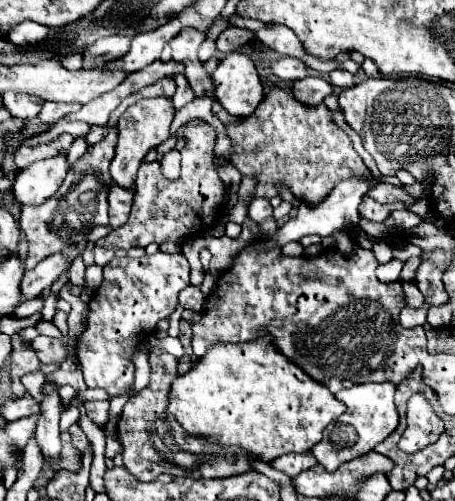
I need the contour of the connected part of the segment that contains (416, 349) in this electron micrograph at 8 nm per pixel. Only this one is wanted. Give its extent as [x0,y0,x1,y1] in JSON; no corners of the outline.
[193,248,427,394]

